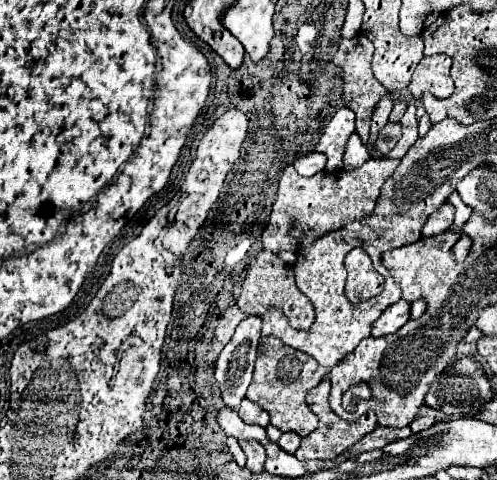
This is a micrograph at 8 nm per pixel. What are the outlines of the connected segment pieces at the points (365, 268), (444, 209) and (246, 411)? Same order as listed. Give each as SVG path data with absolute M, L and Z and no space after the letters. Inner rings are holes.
M356 247L346 255L346 269L348 269L348 283L346 283L346 297L352 305L360 305L362 301L376 297L384 289L382 275L374 271L370 255Z
M442 205L438 211L434 211L428 217L428 221L426 221L424 229L422 229L422 235L424 237L438 235L438 233L450 229L452 223L454 223L454 205Z
M244 397L242 399L242 403L240 403L240 409L238 409L238 415L242 417L242 421L244 423L256 423L256 425L262 425L262 427L266 427L268 425L268 413L260 407L260 405L256 405L254 401L250 401L248 397Z

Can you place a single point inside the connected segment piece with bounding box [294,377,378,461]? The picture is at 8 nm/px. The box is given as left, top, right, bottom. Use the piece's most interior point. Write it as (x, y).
(333, 436)

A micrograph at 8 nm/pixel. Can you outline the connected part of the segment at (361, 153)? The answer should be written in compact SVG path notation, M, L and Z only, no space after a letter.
M353 133L346 145L344 159L343 159L343 169L346 171L352 171L364 162L369 160L371 155L367 151L366 146L362 143L360 137Z

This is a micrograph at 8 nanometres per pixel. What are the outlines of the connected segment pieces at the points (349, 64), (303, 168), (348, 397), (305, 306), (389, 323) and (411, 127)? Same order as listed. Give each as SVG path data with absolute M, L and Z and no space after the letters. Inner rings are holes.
M356 35L352 39L340 39L340 49L330 59L332 63L340 65L340 69L342 69L342 79L346 81L344 83L344 101L346 101L346 107L350 107L356 113L356 133L362 137L364 143L369 139L371 116L375 106L388 93L386 89L382 89L382 83L374 77L374 73L370 69L372 55L374 55L372 41L368 37Z
M314 151L310 153L310 155L306 155L306 157L300 157L300 159L297 159L294 162L294 167L300 175L311 177L316 173L324 171L326 162L326 155Z
M360 383L360 385L351 387L348 391L346 391L345 397L343 397L343 405L345 408L350 409L353 398L367 400L371 397L371 391L368 385L366 385L366 383Z
M262 251L250 263L242 283L242 293L236 300L236 305L250 315L264 315L268 309L280 309L294 329L310 329L314 325L314 305L310 299L296 287L294 269L286 265L278 255Z
M400 299L396 301L394 305L390 305L372 325L372 337L380 337L380 335L388 335L388 333L394 333L398 331L410 317L412 319L418 319L422 313L426 311L426 301L424 299L418 299L412 303Z
M412 103L408 105L400 123L402 123L402 137L396 143L396 147L388 153L388 157L396 157L396 159L400 159L408 151L408 147L418 139L418 119L416 119L416 107Z

